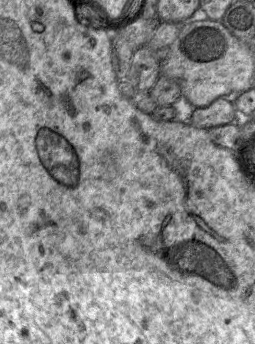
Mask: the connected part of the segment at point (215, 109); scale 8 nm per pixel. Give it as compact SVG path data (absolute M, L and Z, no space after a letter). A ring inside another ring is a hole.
M230 94L214 100L207 107L197 107L192 114L192 125L210 129L236 121L235 100L239 94Z

